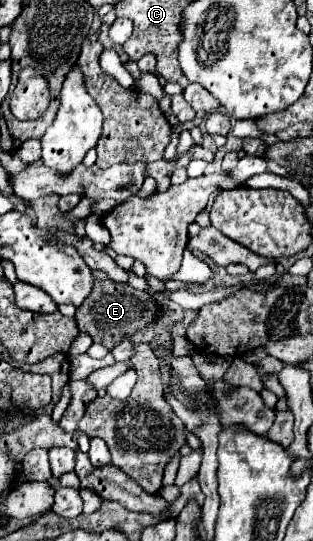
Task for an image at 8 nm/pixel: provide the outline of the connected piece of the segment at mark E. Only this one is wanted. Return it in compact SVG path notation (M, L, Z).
M94 272L92 292L82 302L82 306L76 308L76 316L74 316L80 332L88 334L94 342L112 350L124 336L132 336L136 330L154 322L156 316L158 316L158 306L154 302L154 294L158 290L160 292L164 290L164 282L160 282L152 276L146 276L146 278L150 282L150 290L148 292L138 292L132 286L114 284L110 278L102 276L102 272Z

